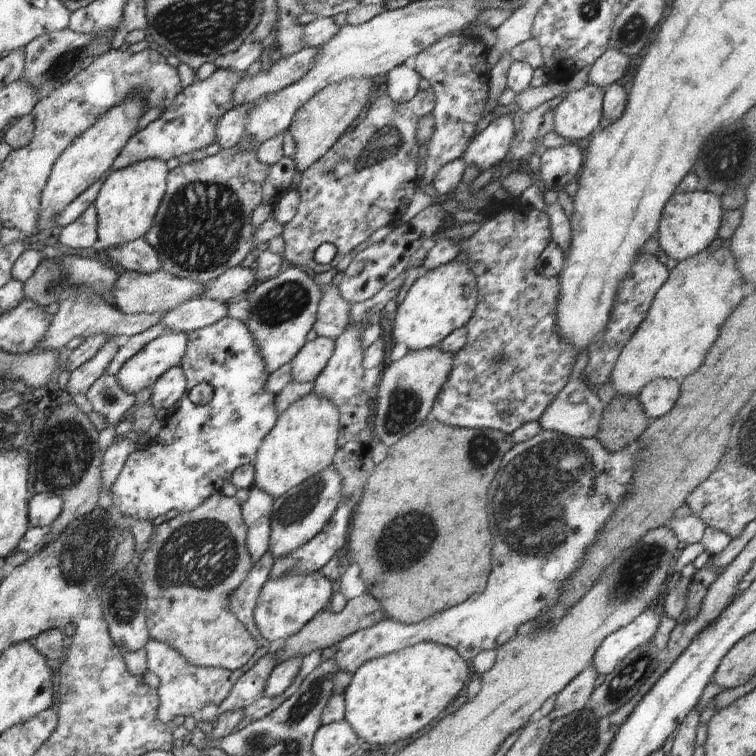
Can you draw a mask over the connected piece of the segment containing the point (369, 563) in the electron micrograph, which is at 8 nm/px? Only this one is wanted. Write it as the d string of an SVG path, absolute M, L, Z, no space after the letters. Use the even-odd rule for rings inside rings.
M426 419L420 426L417 426L412 432L400 438L396 444L388 447L388 456L375 465L374 472L368 477L363 488L362 498L355 505L355 511L351 518L351 527L349 528L349 550L352 550L350 562L358 564L360 568L360 578L362 578L366 590L378 600L384 614L388 619L402 624L416 624L430 616L452 608L461 602L468 600L472 595L481 593L486 588L486 578L490 574L490 550L492 550L492 534L488 530L488 520L486 520L486 490L492 478L498 472L498 464L504 458L504 452L514 446L511 434L494 430L480 428L456 428L446 426L438 420ZM410 514L412 518L400 520L400 524L394 522L396 516Z

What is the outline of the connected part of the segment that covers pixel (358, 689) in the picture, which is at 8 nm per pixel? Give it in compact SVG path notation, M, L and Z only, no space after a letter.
M422 642L382 658L370 660L354 672L350 684L342 692L345 699L345 720L354 732L372 746L390 746L406 740L430 724L464 688L468 678L468 664L455 648L432 642Z

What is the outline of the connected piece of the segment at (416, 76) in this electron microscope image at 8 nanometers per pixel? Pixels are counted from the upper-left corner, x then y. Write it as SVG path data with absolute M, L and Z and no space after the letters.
M404 63L387 74L385 93L398 104L408 102L420 91L420 79L420 73L408 63Z

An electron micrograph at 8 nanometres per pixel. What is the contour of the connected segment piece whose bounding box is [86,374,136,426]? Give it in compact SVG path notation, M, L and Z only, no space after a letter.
M103 374L86 392L86 398L92 404L94 412L102 414L110 426L114 426L126 410L136 404L136 396L128 394L116 375Z

